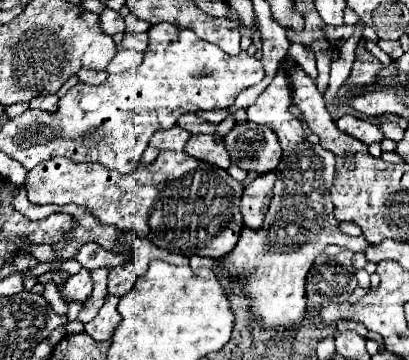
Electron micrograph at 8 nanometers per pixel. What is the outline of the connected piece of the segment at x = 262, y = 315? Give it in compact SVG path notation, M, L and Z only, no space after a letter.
M284 68L278 70L272 84L258 96L258 100L246 108L250 122L268 124L280 138L284 156L278 164L274 196L266 212L266 222L260 230L244 228L236 248L224 260L232 272L246 272L244 290L252 304L250 312L258 318L258 324L266 332L278 328L296 328L306 310L306 274L314 264L314 258L324 252L328 244L346 246L352 238L338 230L338 220L332 214L330 188L334 180L334 156L308 142L304 126L290 114L292 106L292 82Z

